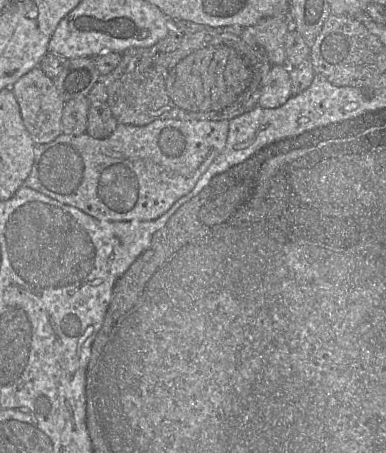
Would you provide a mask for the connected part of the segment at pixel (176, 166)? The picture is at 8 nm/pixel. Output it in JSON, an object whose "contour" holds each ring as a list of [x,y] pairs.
{"contour":[[[155,120],[144,126],[119,124],[113,133],[105,139],[96,139],[83,133],[78,136],[60,134],[55,140],[47,144],[35,144],[34,163],[28,178],[23,185],[36,190],[60,203],[76,207],[84,213],[101,221],[130,221],[155,220],[166,213],[181,197],[188,194],[196,185],[203,173],[213,160],[224,150],[228,136],[229,122],[227,120]]]}

